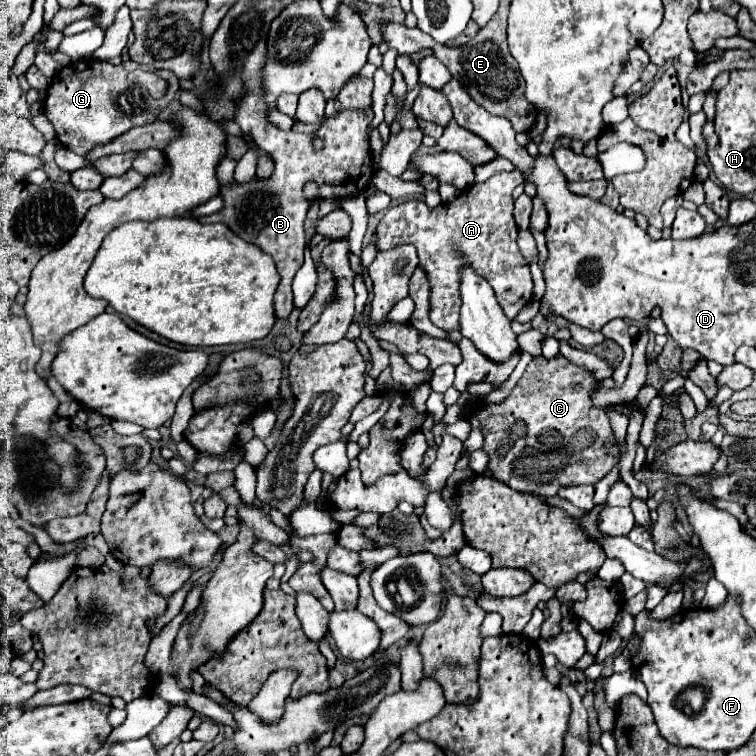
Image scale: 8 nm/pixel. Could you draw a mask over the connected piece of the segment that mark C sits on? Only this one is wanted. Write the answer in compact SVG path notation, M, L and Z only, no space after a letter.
M564 356L532 358L528 370L502 404L480 404L478 418L486 436L484 450L492 456L490 474L518 492L532 492L540 496L556 496L564 486L564 474L566 486L596 484L598 480L602 480L618 464L620 448L606 414L612 404L604 408L596 408L592 404L592 394L596 392L596 388L598 380L590 376L586 368L570 364L570 360L566 360Z

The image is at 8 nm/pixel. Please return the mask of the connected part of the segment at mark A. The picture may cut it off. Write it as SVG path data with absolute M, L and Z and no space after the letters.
M502 172L486 180L484 184L474 184L462 190L456 200L428 210L420 200L410 200L390 208L376 228L376 246L378 250L390 250L394 246L412 244L418 250L420 266L426 270L432 296L430 296L430 320L446 330L458 330L458 280L460 266L470 266L478 276L484 276L486 282L496 292L498 304L510 320L532 300L532 276L528 262L524 260L516 244L516 222L514 222L514 202L512 190L524 184L522 172Z

